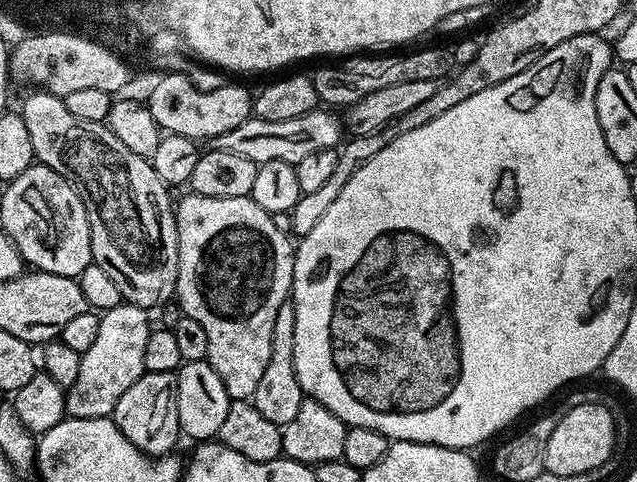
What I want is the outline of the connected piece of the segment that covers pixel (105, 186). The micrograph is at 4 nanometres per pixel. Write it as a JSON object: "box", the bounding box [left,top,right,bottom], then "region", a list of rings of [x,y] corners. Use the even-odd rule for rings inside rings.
{"box":[18,88,178,308],"region":[[[36,88],[28,93],[32,94],[25,96],[24,107],[19,107],[18,112],[26,120],[26,129],[30,131],[30,144],[36,153],[35,161],[39,165],[49,166],[54,172],[61,174],[78,192],[78,196],[86,208],[86,216],[88,217],[88,245],[90,247],[91,261],[98,268],[102,268],[102,272],[108,273],[110,280],[114,280],[114,284],[118,284],[118,292],[121,299],[125,302],[129,302],[135,306],[153,308],[152,306],[160,306],[163,302],[173,301],[176,298],[176,281],[178,280],[178,232],[176,231],[174,198],[168,195],[170,193],[169,187],[161,181],[151,161],[142,156],[135,155],[130,148],[126,148],[121,140],[118,140],[118,136],[104,122],[78,120],[78,116],[74,116],[74,112],[70,112],[70,108],[66,108],[61,95],[50,94],[43,88]]]}

